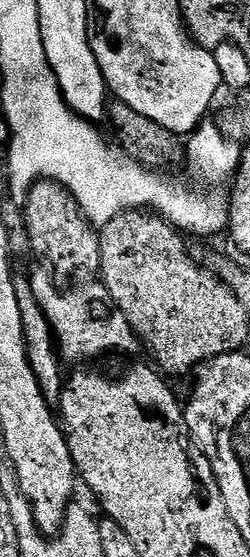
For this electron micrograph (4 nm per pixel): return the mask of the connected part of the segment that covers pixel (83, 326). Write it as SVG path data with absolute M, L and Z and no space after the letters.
M47 271L44 272L31 273L32 296L50 322L61 361L68 363L69 360L70 363L76 364L72 366L80 366L83 365L80 364L83 360L92 360L111 348L117 348L120 352L132 352L138 348L130 322L126 322L122 310L118 310L108 299L108 291L104 289L103 283L88 282L83 286L73 287L76 288L73 292L63 296L56 289L57 281Z

